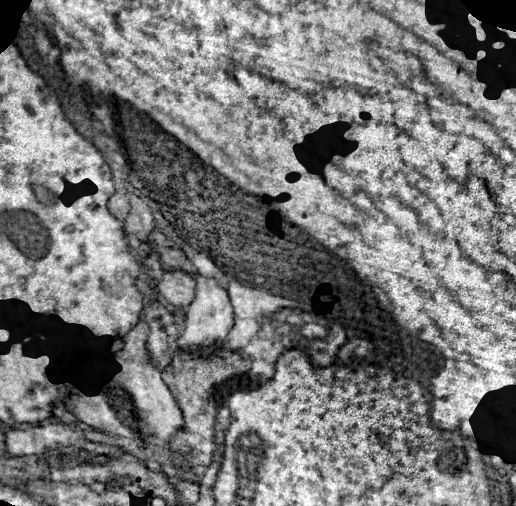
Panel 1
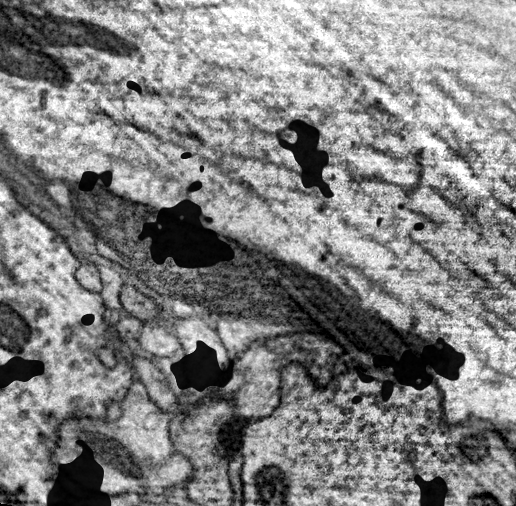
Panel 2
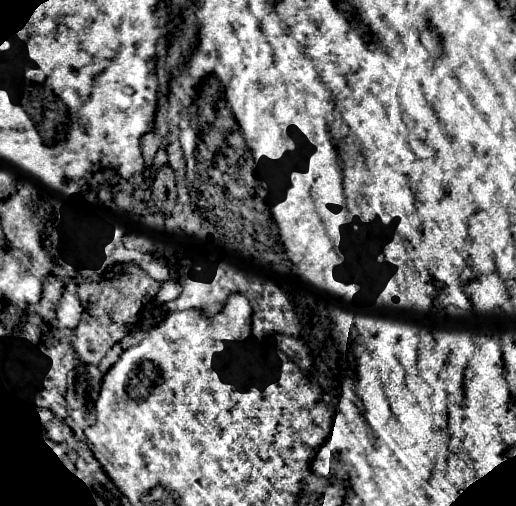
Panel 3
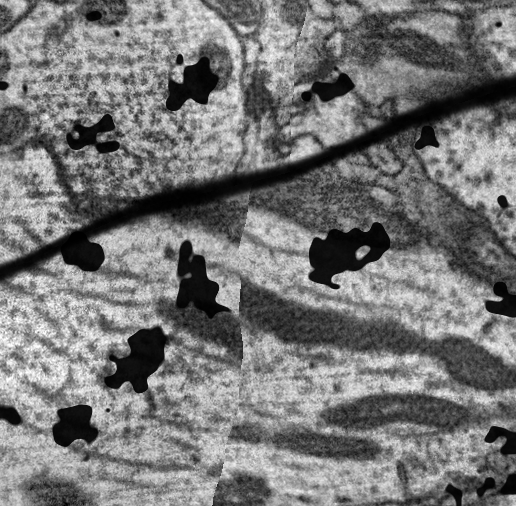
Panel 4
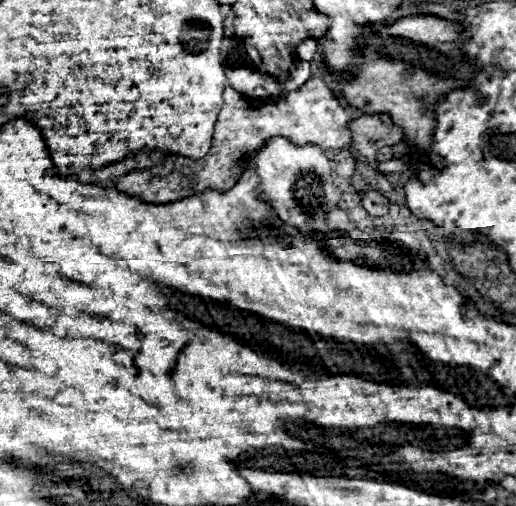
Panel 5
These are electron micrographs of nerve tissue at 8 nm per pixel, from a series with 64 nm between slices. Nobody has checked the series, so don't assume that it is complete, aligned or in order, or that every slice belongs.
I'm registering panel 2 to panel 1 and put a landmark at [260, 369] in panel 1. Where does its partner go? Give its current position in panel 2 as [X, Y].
[264, 405]

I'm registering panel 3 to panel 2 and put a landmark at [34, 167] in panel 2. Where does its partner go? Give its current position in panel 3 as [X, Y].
[191, 19]

